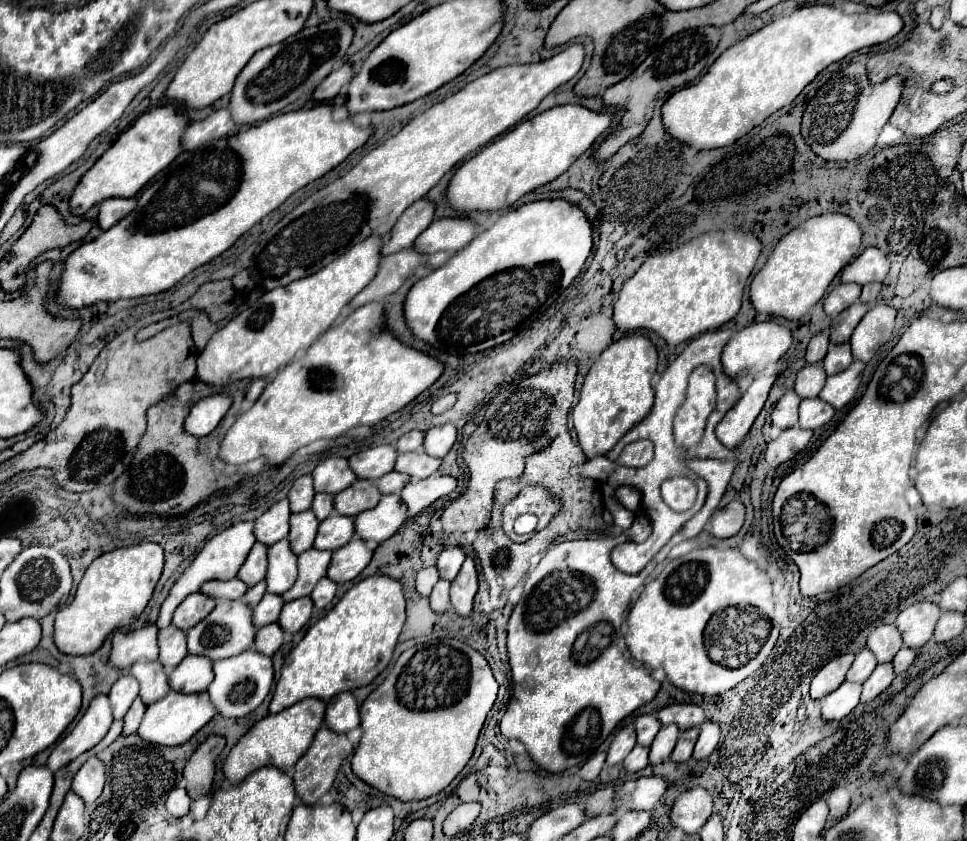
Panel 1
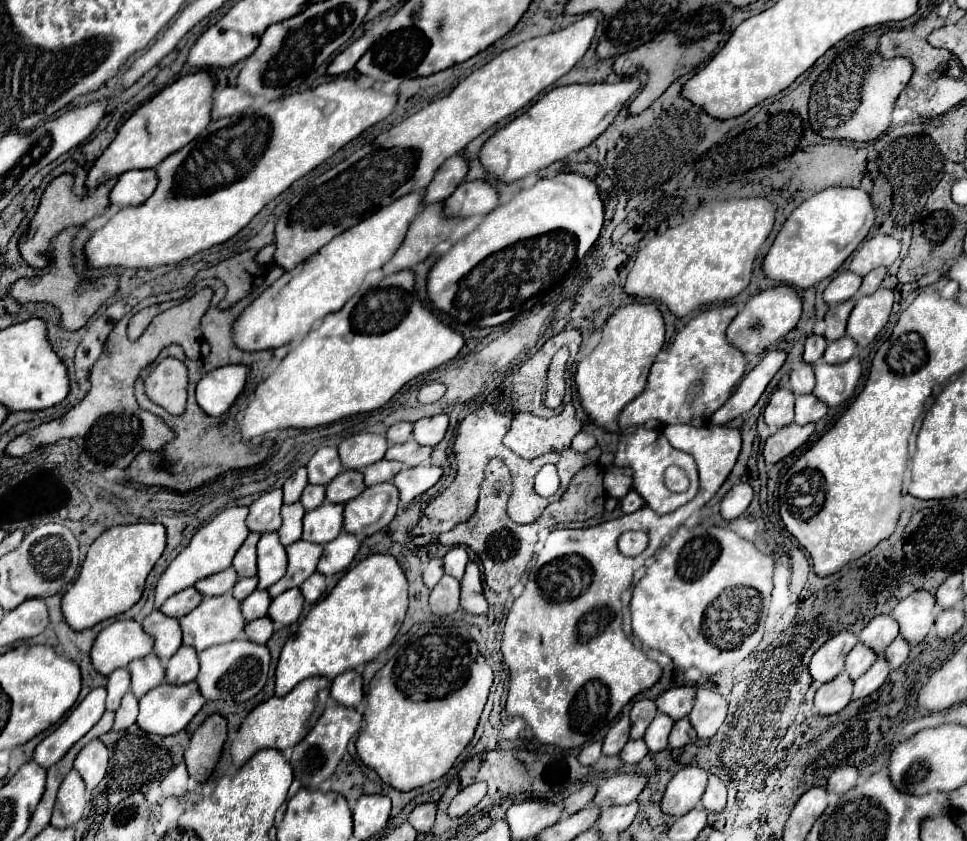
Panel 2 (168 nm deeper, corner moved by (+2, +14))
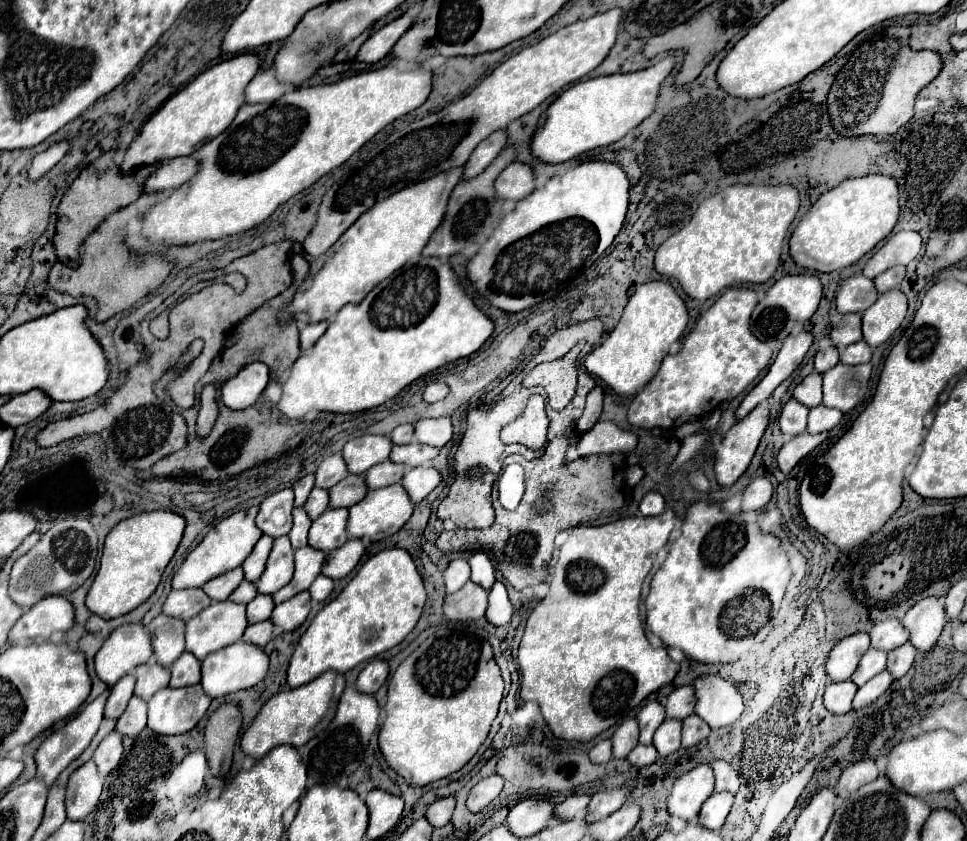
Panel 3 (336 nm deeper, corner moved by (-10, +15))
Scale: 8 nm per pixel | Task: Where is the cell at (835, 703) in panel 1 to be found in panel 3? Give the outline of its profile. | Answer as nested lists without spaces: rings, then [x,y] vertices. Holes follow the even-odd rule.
[[[850,680],[838,682],[838,684],[828,684],[824,692],[824,706],[832,714],[846,714],[852,710],[852,700],[856,694],[856,686]]]

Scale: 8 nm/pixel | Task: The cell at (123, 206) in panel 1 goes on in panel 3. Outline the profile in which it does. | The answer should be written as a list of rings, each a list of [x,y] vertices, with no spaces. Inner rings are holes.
[[[194,156],[174,158],[156,168],[156,172],[146,180],[146,192],[164,192],[174,190],[186,180],[190,180],[200,168],[200,162]]]

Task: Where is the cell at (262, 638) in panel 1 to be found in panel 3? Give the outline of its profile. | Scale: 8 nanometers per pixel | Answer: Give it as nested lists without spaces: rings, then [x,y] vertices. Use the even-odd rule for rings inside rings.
[[[264,620],[264,622],[258,622],[258,624],[252,624],[246,628],[244,636],[242,636],[242,642],[250,642],[258,648],[264,648],[270,640],[272,640],[272,622],[270,620]]]

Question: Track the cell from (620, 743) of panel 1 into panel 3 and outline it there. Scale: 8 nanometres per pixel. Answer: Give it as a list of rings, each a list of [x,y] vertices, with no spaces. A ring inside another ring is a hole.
[[[630,718],[630,720],[622,722],[612,736],[614,758],[626,758],[636,744],[638,744],[638,722],[634,718]]]

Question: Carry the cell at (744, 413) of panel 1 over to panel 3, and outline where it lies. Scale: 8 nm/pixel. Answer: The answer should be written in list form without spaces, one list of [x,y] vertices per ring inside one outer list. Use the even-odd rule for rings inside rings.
[[[800,330],[798,334],[790,334],[784,340],[784,346],[780,348],[780,352],[778,352],[774,364],[770,366],[768,374],[742,400],[740,408],[736,410],[736,420],[742,420],[760,402],[770,398],[770,394],[802,364],[808,348],[812,346],[812,340],[814,340],[814,336],[810,330]]]

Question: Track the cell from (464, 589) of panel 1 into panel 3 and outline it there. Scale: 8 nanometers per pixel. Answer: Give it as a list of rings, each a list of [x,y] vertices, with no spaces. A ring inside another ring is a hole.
[[[496,582],[494,588],[488,592],[488,610],[486,610],[488,622],[494,626],[506,626],[506,624],[510,624],[512,612],[514,612],[514,608],[508,598],[506,586],[502,582]]]

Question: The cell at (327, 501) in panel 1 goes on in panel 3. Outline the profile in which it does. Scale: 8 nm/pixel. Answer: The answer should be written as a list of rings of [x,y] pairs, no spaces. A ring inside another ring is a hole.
[[[312,488],[306,504],[304,504],[304,510],[306,514],[316,520],[324,510],[328,508],[328,492],[326,490],[320,490],[320,488]]]

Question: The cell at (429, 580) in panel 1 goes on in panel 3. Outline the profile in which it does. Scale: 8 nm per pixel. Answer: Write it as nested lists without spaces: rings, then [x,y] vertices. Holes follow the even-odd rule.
[[[458,558],[454,562],[450,562],[450,566],[444,572],[444,584],[446,584],[446,592],[458,592],[466,582],[470,580],[470,566],[466,560]]]

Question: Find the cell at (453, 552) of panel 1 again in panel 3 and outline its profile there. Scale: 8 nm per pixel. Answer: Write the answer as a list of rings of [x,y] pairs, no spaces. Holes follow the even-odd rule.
[[[476,552],[468,558],[468,564],[472,568],[472,578],[470,580],[480,584],[482,588],[490,590],[492,584],[496,582],[496,578],[494,578],[494,568],[492,568],[492,562],[488,560],[488,556],[484,552]]]

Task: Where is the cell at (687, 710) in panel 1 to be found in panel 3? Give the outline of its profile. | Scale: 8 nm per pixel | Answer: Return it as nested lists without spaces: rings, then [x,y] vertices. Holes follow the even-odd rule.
[[[682,686],[676,688],[664,708],[666,708],[666,716],[668,718],[676,718],[676,720],[684,720],[686,716],[694,714],[694,706],[696,706],[696,696],[694,696],[694,688],[692,686]]]

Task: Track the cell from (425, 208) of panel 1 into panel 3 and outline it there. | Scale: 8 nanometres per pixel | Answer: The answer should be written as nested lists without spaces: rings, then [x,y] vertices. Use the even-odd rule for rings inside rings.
[[[496,130],[484,142],[480,142],[478,148],[472,152],[470,160],[466,162],[466,176],[464,176],[464,180],[466,178],[470,180],[470,178],[478,176],[480,172],[484,172],[490,166],[490,162],[504,150],[506,140],[508,140],[508,132],[506,130]]]

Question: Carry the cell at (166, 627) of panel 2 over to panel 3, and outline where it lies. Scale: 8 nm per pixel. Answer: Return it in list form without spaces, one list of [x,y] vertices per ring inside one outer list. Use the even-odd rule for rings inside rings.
[[[160,614],[148,624],[148,634],[152,638],[156,662],[170,668],[184,652],[184,622]]]

